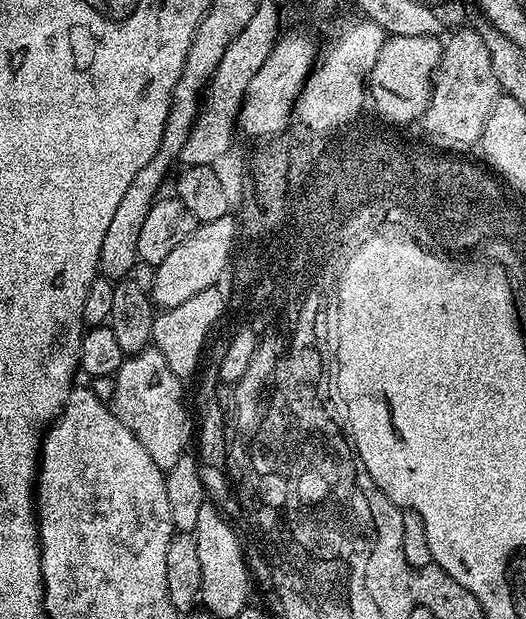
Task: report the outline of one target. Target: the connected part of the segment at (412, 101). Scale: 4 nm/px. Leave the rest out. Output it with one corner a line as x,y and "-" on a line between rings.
388,36
385,39
370,77
370,104
376,107
382,119
408,124
423,117
431,98
433,76
439,66
441,51
440,36

